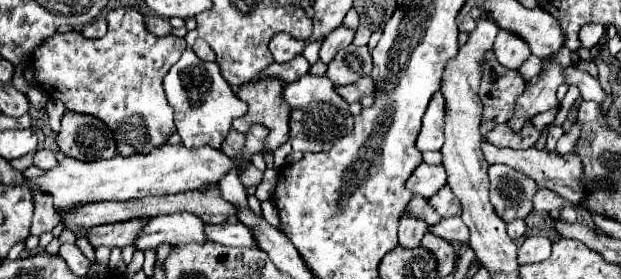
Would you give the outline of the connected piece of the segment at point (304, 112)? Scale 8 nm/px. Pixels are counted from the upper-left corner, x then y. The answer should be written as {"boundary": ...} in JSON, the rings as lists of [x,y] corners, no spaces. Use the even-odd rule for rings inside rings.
{"boundary":[[[303,75],[299,81],[287,83],[283,91],[285,101],[291,105],[291,131],[285,145],[281,145],[275,155],[275,169],[281,169],[287,163],[287,155],[293,151],[327,151],[337,139],[353,131],[353,115],[349,103],[337,93],[335,85],[327,77]]]}

